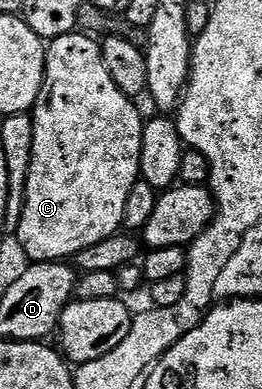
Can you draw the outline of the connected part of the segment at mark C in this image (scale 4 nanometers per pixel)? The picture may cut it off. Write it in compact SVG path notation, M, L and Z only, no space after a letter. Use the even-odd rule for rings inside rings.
M83 31L66 33L60 37L54 38L47 45L47 62L45 63L45 75L43 76L43 86L39 92L39 98L33 110L33 155L29 163L29 175L25 183L25 195L23 196L23 210L21 211L21 223L17 240L23 248L23 253L31 263L41 261L62 261L73 259L85 247L93 247L93 243L101 243L101 239L109 239L115 233L120 232L123 225L123 216L125 215L125 199L129 199L129 191L135 182L140 180L139 160L141 159L141 135L145 117L139 114L139 109L132 98L126 97L113 83L113 75L105 68L105 59L103 58L103 46L94 36L88 35Z

